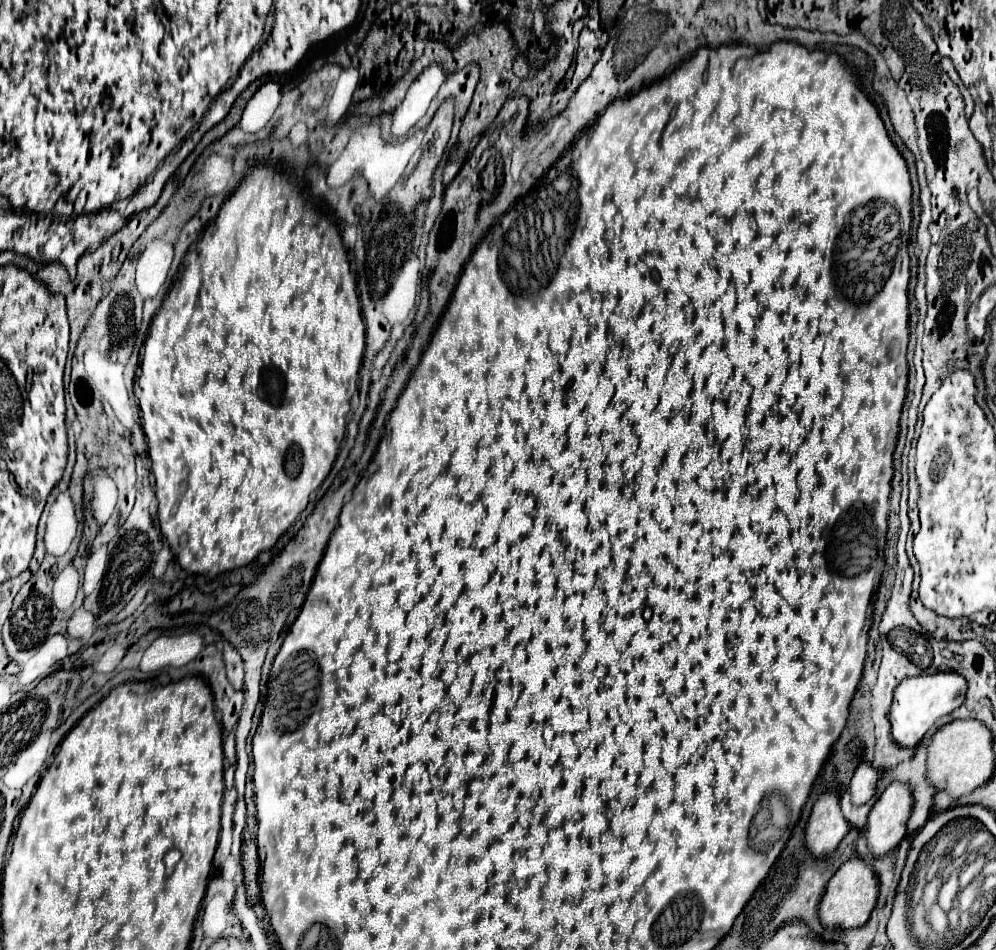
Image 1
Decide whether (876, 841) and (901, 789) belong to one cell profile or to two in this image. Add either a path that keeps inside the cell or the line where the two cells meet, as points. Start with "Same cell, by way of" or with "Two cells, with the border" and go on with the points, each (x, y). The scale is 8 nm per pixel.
Same cell, by way of (896, 817)

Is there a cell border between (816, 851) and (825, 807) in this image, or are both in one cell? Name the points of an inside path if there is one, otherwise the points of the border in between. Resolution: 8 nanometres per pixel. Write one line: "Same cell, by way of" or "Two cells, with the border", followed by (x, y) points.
Same cell, by way of (827, 829)

